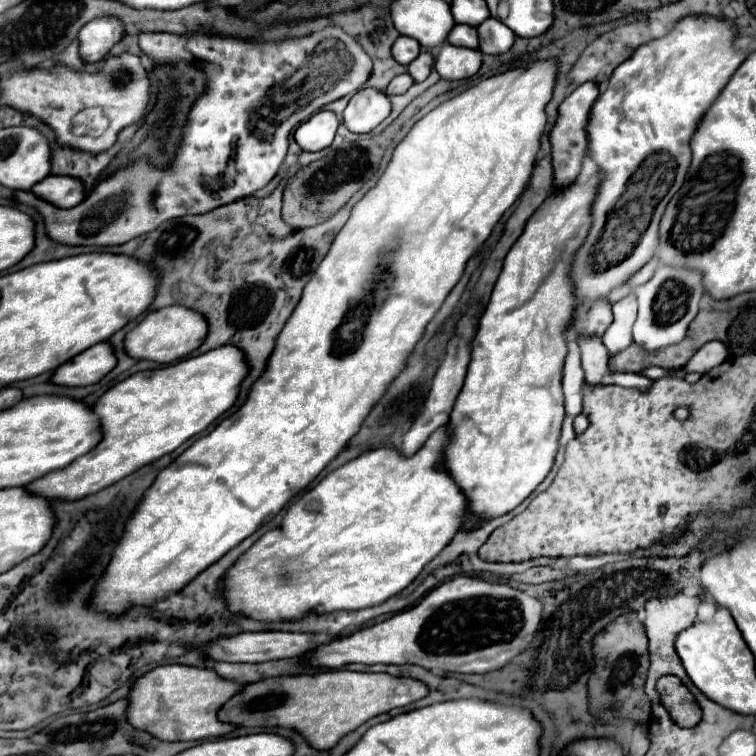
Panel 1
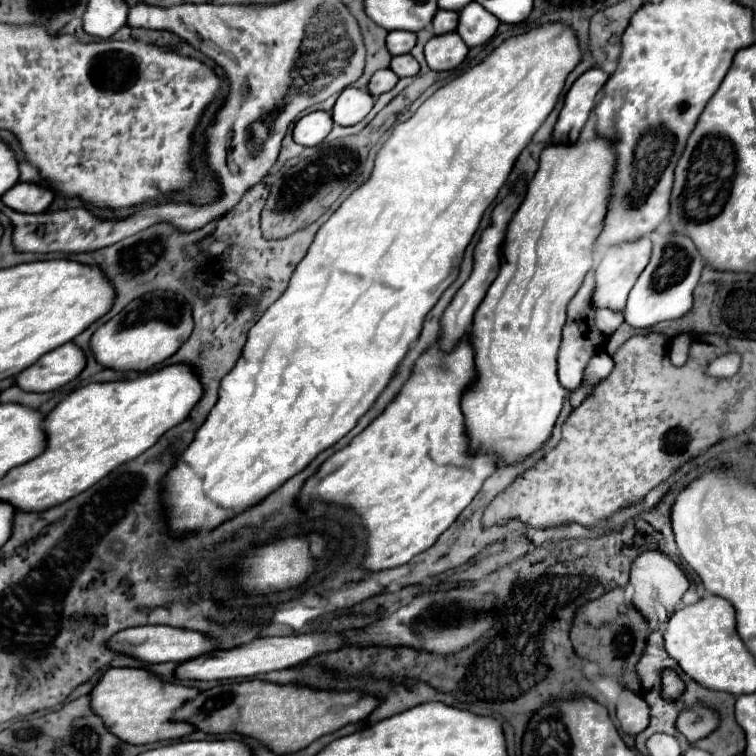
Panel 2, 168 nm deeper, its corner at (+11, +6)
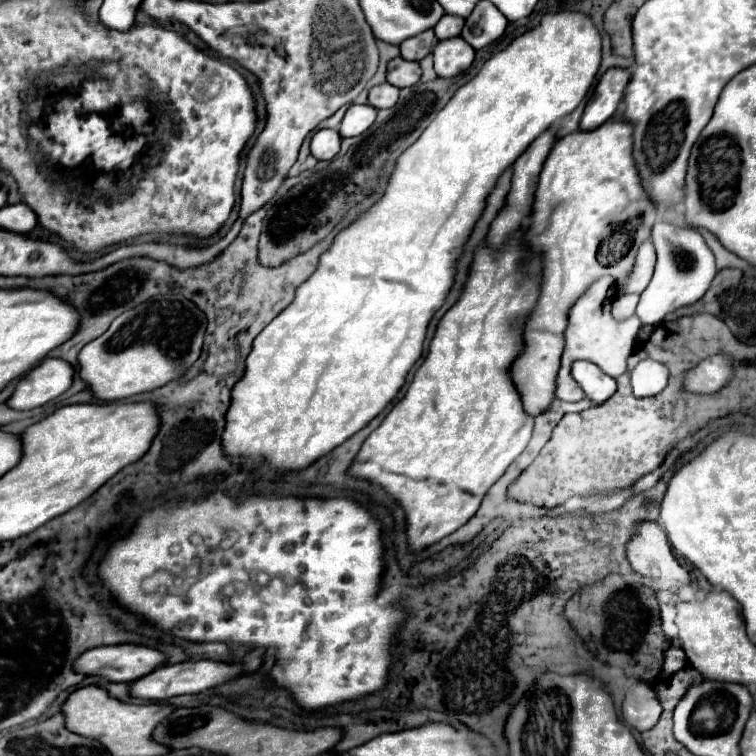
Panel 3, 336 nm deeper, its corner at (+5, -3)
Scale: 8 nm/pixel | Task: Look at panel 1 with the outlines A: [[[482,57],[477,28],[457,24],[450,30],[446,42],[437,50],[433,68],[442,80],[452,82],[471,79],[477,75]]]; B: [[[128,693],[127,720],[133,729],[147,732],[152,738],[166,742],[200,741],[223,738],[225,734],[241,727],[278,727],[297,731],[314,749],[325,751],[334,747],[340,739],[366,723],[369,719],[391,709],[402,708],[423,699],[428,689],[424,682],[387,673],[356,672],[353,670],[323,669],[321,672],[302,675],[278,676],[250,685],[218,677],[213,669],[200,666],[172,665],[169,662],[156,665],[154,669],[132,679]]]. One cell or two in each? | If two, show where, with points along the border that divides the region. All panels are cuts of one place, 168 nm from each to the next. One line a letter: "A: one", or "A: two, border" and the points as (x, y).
A: two, border (446, 42), (462, 46), (478, 49)
B: two, border (243, 684), (216, 712), (216, 716), (221, 721), (231, 723), (235, 727)

